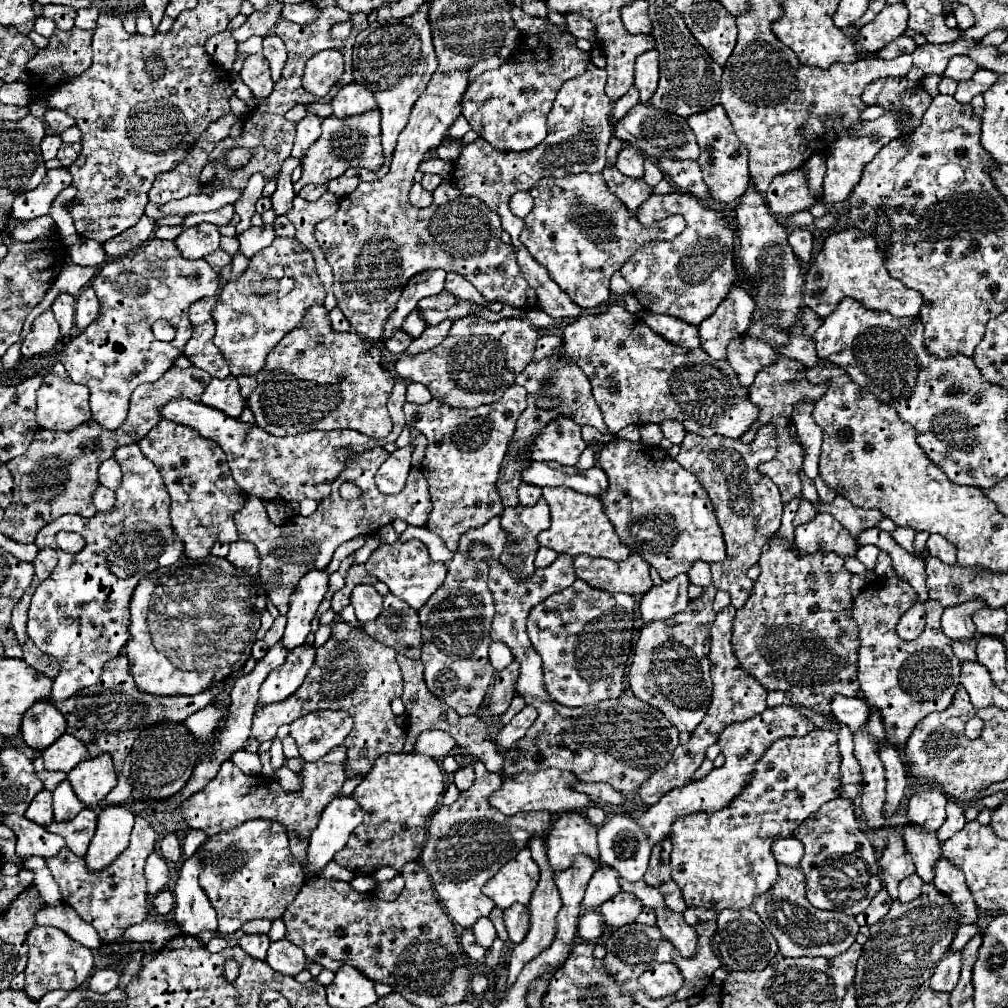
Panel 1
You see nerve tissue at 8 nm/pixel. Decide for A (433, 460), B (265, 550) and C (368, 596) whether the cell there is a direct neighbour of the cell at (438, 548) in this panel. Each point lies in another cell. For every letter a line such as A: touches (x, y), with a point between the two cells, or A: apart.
A: touches (440, 538)
B: touches (416, 525)
C: apart

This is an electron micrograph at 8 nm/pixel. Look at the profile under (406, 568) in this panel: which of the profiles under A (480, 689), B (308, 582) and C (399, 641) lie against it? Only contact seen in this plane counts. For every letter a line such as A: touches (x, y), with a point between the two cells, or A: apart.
A: touches (436, 589)
B: apart
C: touches (403, 601)

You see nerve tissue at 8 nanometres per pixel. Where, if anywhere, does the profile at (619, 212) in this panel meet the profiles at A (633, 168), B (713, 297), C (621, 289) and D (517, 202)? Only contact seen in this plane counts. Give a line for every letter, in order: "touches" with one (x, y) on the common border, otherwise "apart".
A: apart
B: touches (655, 240)
C: touches (609, 280)
D: touches (532, 203)

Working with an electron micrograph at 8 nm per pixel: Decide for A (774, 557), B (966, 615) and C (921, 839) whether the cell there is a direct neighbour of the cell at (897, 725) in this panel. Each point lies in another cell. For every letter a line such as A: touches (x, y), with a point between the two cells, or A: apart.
A: touches (859, 646)
B: touches (941, 626)
C: apart

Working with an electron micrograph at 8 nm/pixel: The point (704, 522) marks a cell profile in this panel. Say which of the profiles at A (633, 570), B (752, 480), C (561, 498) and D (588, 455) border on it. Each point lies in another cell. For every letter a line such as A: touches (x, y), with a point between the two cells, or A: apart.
A: touches (642, 558)
B: touches (711, 505)
C: touches (613, 526)
D: touches (596, 457)

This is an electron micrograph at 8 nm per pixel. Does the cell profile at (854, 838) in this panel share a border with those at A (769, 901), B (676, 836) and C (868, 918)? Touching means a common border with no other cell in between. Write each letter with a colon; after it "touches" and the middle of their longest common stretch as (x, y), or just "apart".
A: touches (814, 905)
B: touches (811, 814)
C: touches (870, 901)

